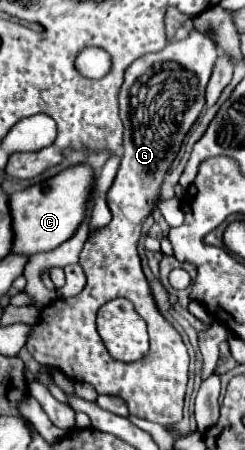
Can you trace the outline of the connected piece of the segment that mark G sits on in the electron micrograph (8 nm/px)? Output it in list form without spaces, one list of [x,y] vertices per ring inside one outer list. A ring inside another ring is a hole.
[[[192,29],[192,33],[182,39],[168,43],[158,55],[144,55],[136,59],[126,71],[124,71],[124,83],[118,93],[118,103],[120,103],[120,119],[124,123],[124,155],[120,161],[120,169],[116,173],[116,179],[108,191],[108,207],[112,211],[112,221],[102,227],[94,229],[80,253],[80,267],[86,271],[86,287],[70,299],[56,299],[52,305],[44,307],[40,311],[40,323],[34,327],[30,333],[26,347],[32,353],[32,357],[42,363],[42,365],[52,365],[60,369],[68,379],[72,381],[86,381],[92,383],[98,393],[104,395],[118,395],[126,401],[128,409],[132,415],[154,421],[154,423],[178,423],[182,421],[182,409],[184,409],[184,397],[188,383],[189,355],[186,347],[182,343],[182,337],[178,331],[158,313],[148,283],[144,279],[142,267],[140,267],[140,257],[136,251],[138,239],[140,239],[140,227],[144,219],[153,212],[153,205],[160,210],[162,217],[170,227],[178,227],[184,221],[184,211],[180,209],[180,201],[172,199],[158,200],[154,202],[154,197],[160,191],[164,173],[168,171],[170,163],[174,161],[184,135],[200,115],[206,97],[204,89],[210,79],[214,61],[218,57],[218,47],[210,35],[204,35],[198,29]],[[116,297],[126,297],[132,301],[136,307],[138,315],[148,323],[148,334],[150,338],[150,353],[142,361],[132,361],[132,363],[120,363],[110,357],[106,351],[100,335],[96,333],[96,313],[102,307],[102,303],[116,299]]]

